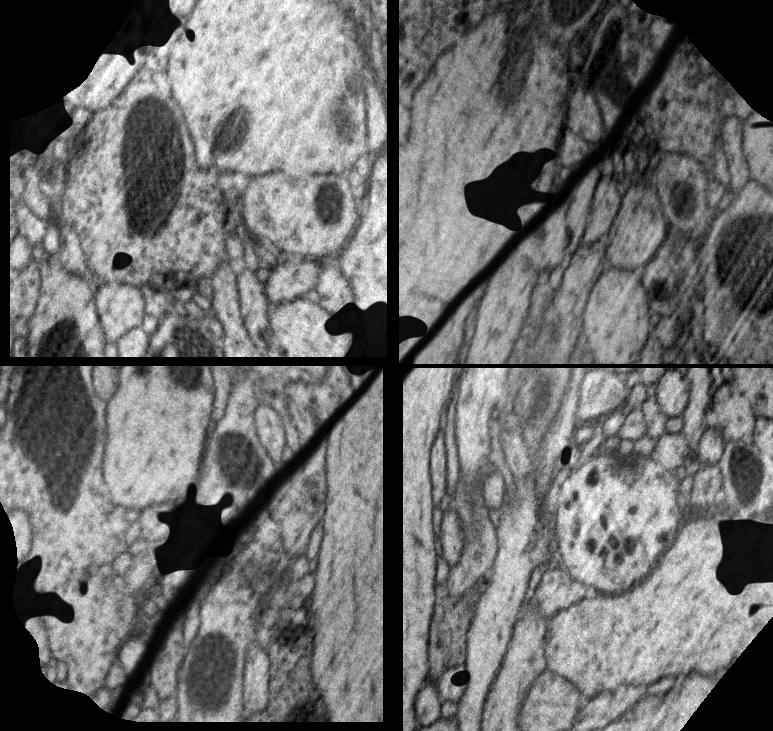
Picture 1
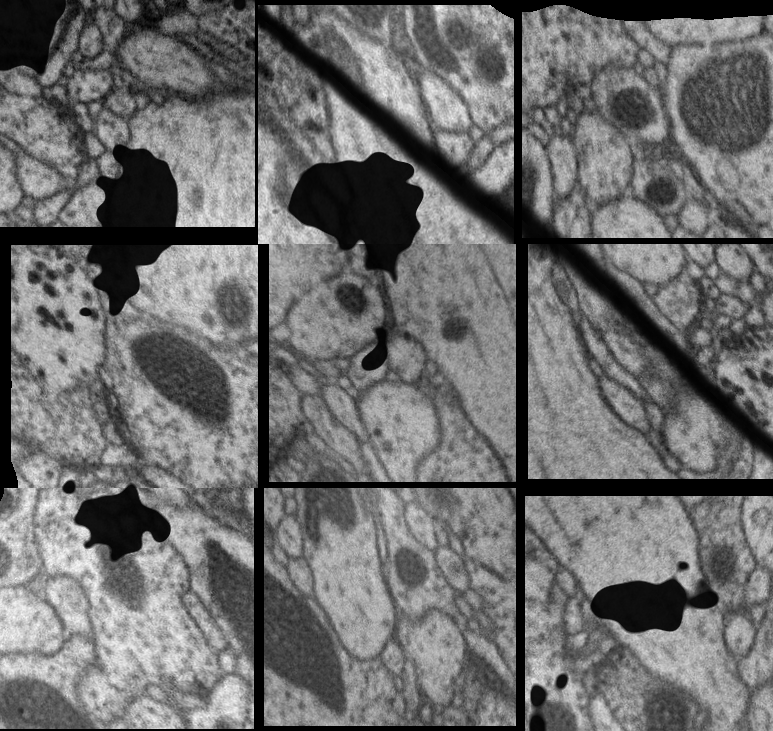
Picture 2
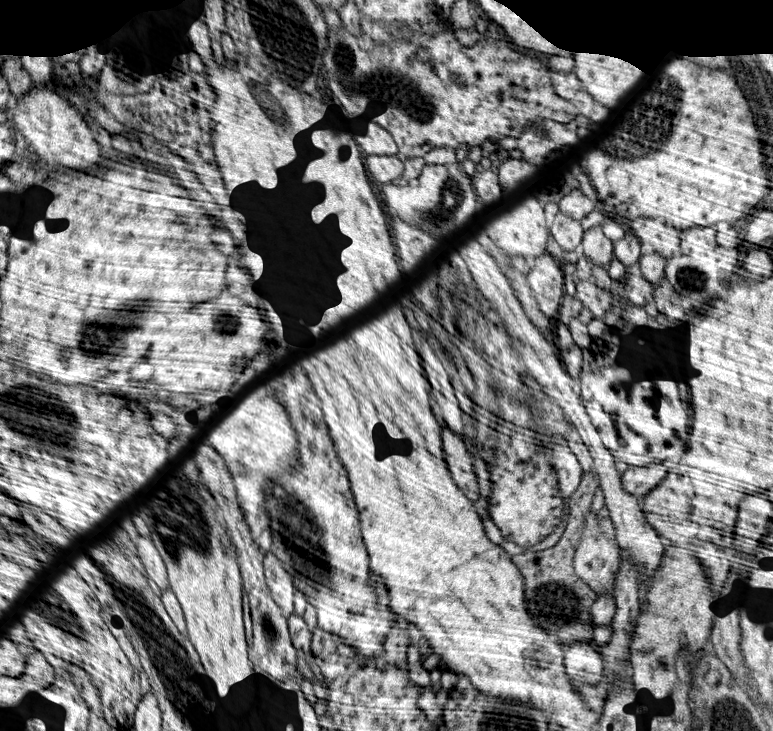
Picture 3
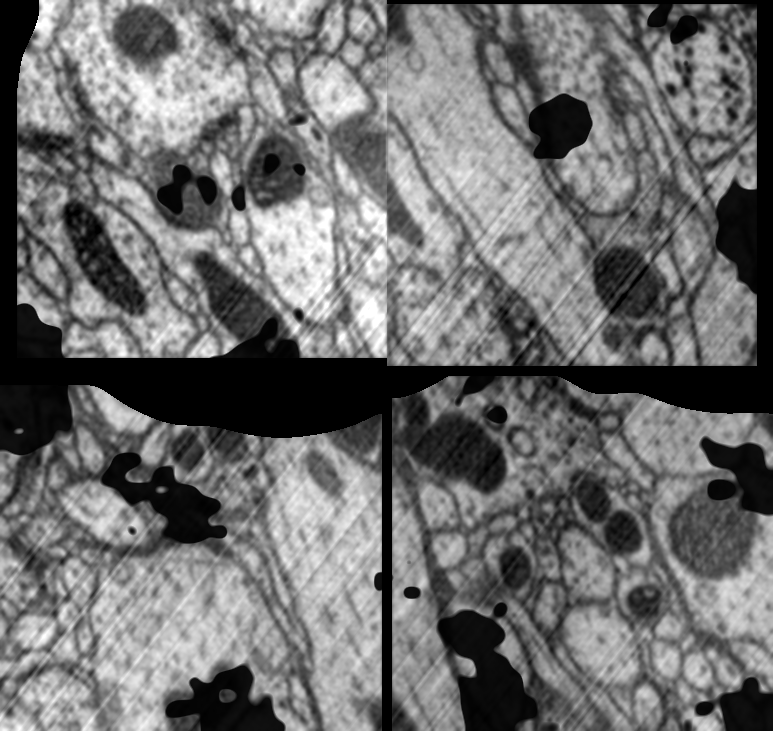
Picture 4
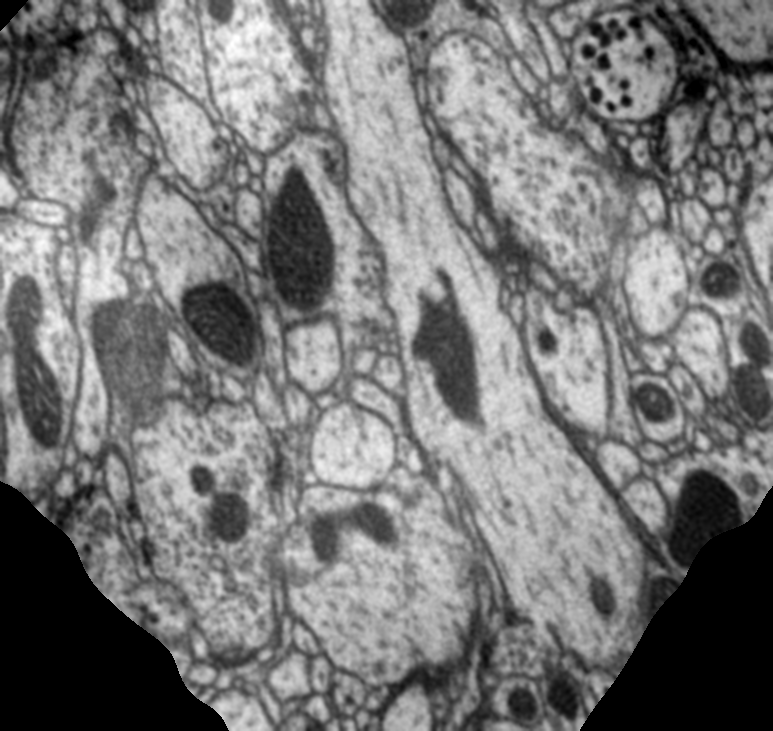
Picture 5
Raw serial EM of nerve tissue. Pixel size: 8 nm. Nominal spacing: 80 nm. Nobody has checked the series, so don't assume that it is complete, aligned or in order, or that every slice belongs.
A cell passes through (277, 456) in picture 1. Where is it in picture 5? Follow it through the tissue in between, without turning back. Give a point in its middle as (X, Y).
(248, 217)

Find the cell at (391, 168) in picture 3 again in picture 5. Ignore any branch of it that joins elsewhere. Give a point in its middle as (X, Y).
(617, 460)

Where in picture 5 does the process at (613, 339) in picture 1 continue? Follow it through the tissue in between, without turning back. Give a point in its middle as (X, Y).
(656, 276)

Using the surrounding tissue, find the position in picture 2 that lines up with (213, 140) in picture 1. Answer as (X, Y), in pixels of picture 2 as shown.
(221, 332)

